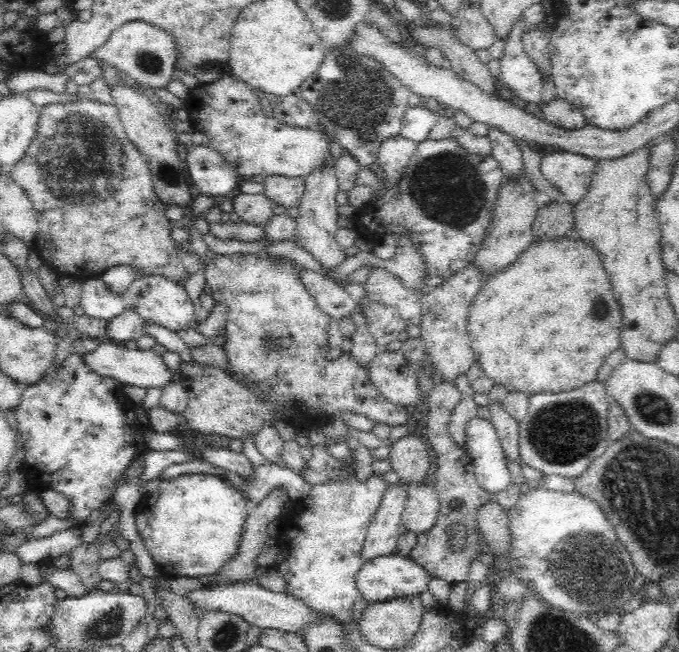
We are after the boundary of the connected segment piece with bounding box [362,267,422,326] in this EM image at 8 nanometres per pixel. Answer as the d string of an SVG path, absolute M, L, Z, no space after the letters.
M372 267L362 285L366 289L365 302L395 306L407 325L420 324L422 293L408 289L400 279L380 267Z

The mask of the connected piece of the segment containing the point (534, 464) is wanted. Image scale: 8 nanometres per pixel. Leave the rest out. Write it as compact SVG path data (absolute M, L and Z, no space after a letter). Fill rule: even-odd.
M601 379L568 392L530 394L526 417L519 422L519 453L523 467L568 479L582 475L610 444L609 400Z

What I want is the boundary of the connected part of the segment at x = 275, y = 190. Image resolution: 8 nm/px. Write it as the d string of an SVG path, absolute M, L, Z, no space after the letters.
M268 176L263 182L263 193L275 204L286 208L298 208L305 191L303 178Z

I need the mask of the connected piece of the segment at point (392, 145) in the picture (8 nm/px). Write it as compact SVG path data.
M392 136L379 146L377 163L382 169L381 178L388 183L397 183L403 177L404 167L414 154L417 143L402 136Z

